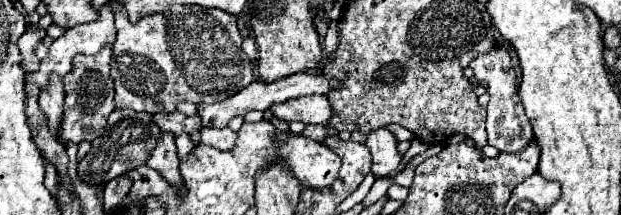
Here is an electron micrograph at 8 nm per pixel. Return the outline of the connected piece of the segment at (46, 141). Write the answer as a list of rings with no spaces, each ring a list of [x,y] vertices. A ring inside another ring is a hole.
[[[25,85],[25,93],[27,93],[25,115],[29,117],[29,127],[33,129],[33,141],[39,153],[47,163],[55,167],[57,173],[67,173],[69,157],[65,153],[65,147],[57,143],[57,139],[53,139],[53,133],[49,133],[49,123],[45,121],[45,113],[41,113],[37,105],[37,95],[39,95],[37,85]]]

